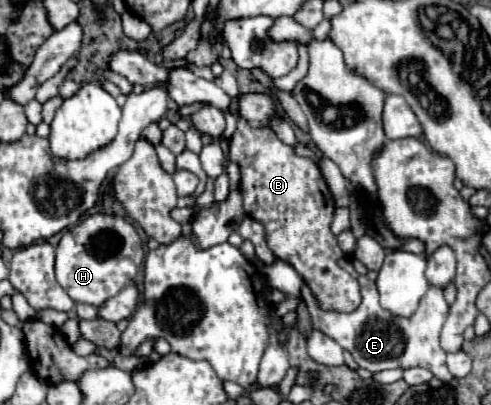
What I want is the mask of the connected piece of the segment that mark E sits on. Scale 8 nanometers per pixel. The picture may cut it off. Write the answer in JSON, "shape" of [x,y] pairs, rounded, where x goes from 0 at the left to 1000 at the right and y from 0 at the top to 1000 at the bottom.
{"shape":[[[711,637],[690,642],[690,652],[719,686],[727,686],[727,696],[735,706],[739,746],[731,751],[731,760],[723,760],[719,770],[707,770],[707,775],[703,770],[666,770],[666,765],[650,760],[650,751],[642,746],[642,731],[629,726],[625,706],[617,706],[617,741],[629,760],[642,815],[658,820],[662,830],[678,835],[690,854],[711,864],[719,874],[723,894],[752,919],[772,919],[772,914],[792,914],[792,909],[821,909],[825,914],[825,909],[857,904],[857,909],[878,914],[886,923],[886,933],[914,943],[923,928],[910,914],[906,869],[894,854],[894,825],[898,825],[902,795],[914,775],[914,751],[902,736],[902,716],[874,711],[870,726],[862,731],[849,770],[833,785],[817,785],[817,780],[800,780],[796,770],[788,770],[772,756],[772,741],[768,741],[772,726],[768,726],[764,696],[752,691],[747,681],[727,677]]]}

